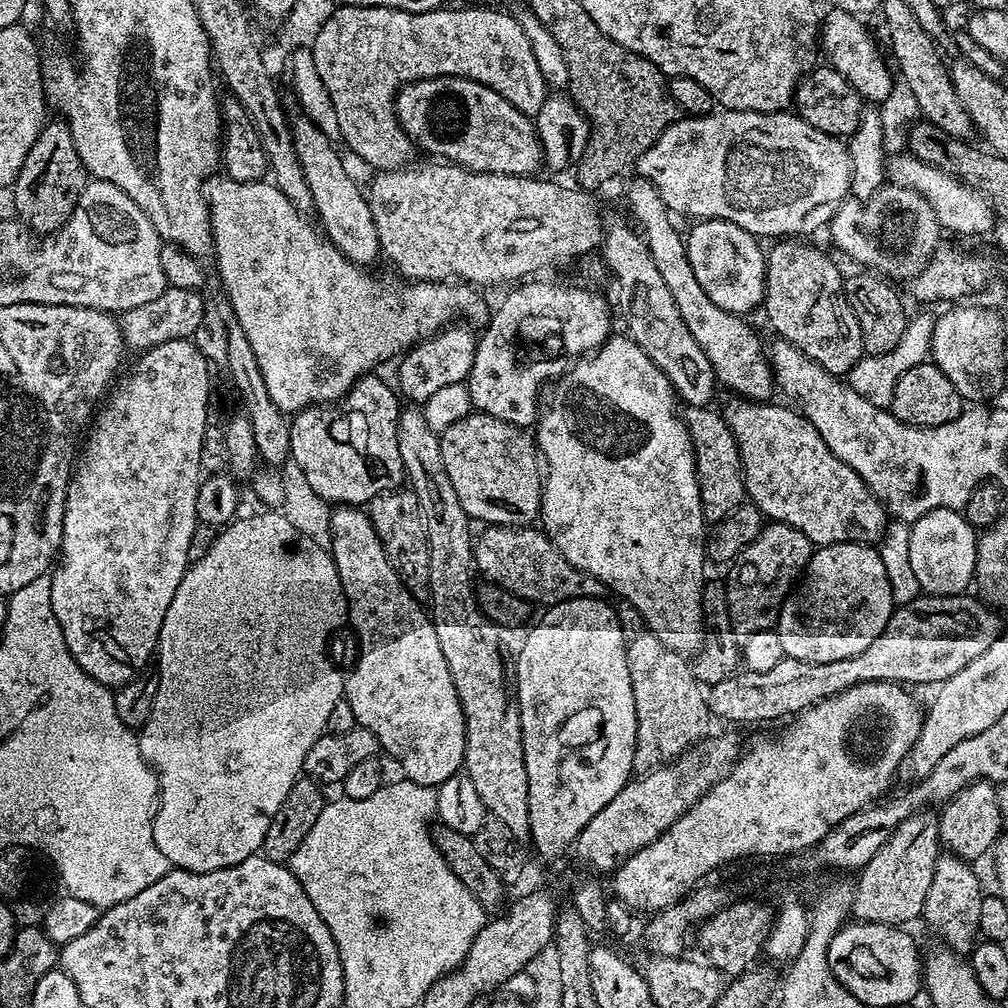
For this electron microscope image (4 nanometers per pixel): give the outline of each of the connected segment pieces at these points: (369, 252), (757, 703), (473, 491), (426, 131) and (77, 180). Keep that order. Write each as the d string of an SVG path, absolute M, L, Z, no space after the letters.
M303 114L297 116L297 120L293 119L290 124L292 141L298 154L298 162L302 166L302 174L310 186L312 208L320 215L319 227L351 264L374 259L381 253L380 239L365 189L363 187L360 189L348 177L339 154L332 149L332 144L328 141L329 133L318 127L307 116Z
M920 594L909 604L899 605L882 634L857 656L821 664L807 664L785 656L773 669L742 670L737 677L726 676L707 689L709 713L732 722L783 721L861 680L891 680L901 686L939 686L946 678L958 674L962 666L970 666L978 654L990 650L992 643L1002 635L1000 620L996 617L999 615L975 595L968 595Z
M472 410L458 422L444 424L439 438L446 474L450 474L454 494L458 494L458 502L462 502L462 510L466 510L469 518L473 521L481 520L481 525L484 526L526 528L537 523L540 514L542 464L533 437L525 429L485 412Z
M435 76L429 80L411 81L396 93L396 116L417 149L425 148L432 155L429 157L443 158L447 163L469 168L471 172L535 177L542 165L542 149L535 123L506 102L502 94L487 88L479 80L469 80L466 76Z
M49 119L44 129L38 134L34 146L30 146L30 154L26 154L26 162L22 162L22 170L16 183L11 185L12 204L16 207L15 215L21 225L33 234L55 234L67 222L82 190L90 179L87 170L78 158L78 150L74 150L74 138L70 138L70 130L63 119Z

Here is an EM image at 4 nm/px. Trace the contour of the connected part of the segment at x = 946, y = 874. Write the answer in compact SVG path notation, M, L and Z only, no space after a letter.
M942 854L934 866L934 878L930 878L930 891L926 893L923 919L940 935L939 943L956 954L971 953L978 940L982 918L982 898L985 889L980 889L980 880L971 863L958 856Z

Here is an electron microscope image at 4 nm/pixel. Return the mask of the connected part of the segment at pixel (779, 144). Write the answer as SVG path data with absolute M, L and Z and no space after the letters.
M713 110L707 115L692 116L691 118L677 118L669 128L662 135L656 139L649 148L640 156L640 159L636 161L634 165L635 171L640 172L639 175L651 183L656 189L659 189L660 197L664 205L668 207L669 213L680 216L696 216L692 218L703 218L706 220L725 220L726 222L734 222L738 226L742 226L742 230L751 232L753 236L757 238L765 238L764 236L776 236L772 238L808 238L811 232L816 232L820 227L827 225L831 221L833 214L836 213L837 208L844 203L846 197L850 192L850 185L852 183L852 167L850 166L848 158L848 146L843 139L835 136L827 136L822 130L818 130L814 126L810 126L807 122L801 118L799 114L793 114L791 111L778 111L778 112L733 112L731 110Z

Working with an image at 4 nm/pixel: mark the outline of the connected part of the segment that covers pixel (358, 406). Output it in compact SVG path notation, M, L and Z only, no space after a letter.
M376 374L363 376L341 400L327 406L306 408L291 417L291 463L296 463L295 471L301 473L314 494L329 505L368 506L374 497L397 491L405 483L402 454L398 454L398 418L402 411L402 400L397 389L389 381L388 384L379 380Z

